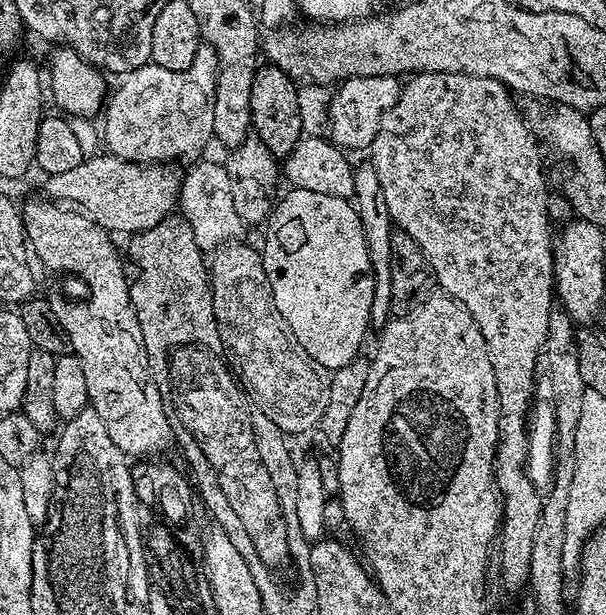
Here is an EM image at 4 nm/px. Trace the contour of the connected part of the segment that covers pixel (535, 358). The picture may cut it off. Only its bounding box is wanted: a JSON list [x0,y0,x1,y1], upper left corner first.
[369,72,556,592]

